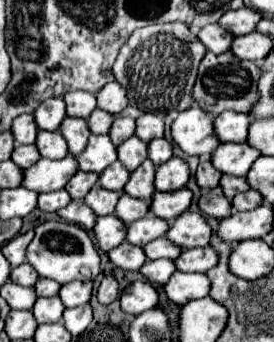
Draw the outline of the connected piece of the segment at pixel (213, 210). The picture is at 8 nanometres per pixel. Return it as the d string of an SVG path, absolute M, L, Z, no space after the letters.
M219 187L209 189L207 193L203 193L199 197L197 205L205 215L215 217L215 219L225 219L225 217L231 215L231 203L229 203L229 199L223 195L223 191Z

